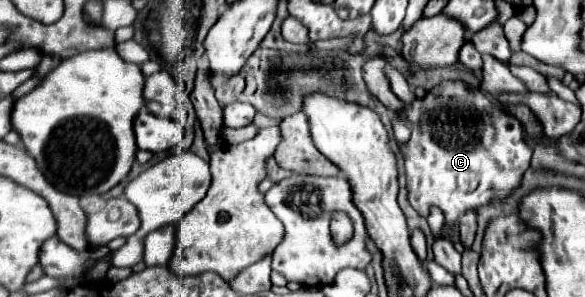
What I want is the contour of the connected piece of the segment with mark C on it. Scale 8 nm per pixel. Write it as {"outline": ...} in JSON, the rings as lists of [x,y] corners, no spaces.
{"outline":[[[463,85],[479,101],[477,107],[445,105],[437,111],[421,109],[415,125],[417,137],[411,137],[409,143],[399,147],[405,159],[407,199],[411,207],[421,217],[429,217],[431,207],[439,207],[447,229],[457,225],[467,211],[513,195],[521,185],[533,155],[531,147],[523,141],[521,123],[501,111],[495,103],[485,101],[477,87]]]}

